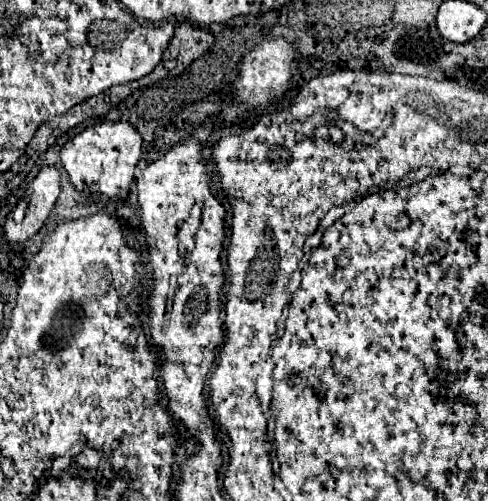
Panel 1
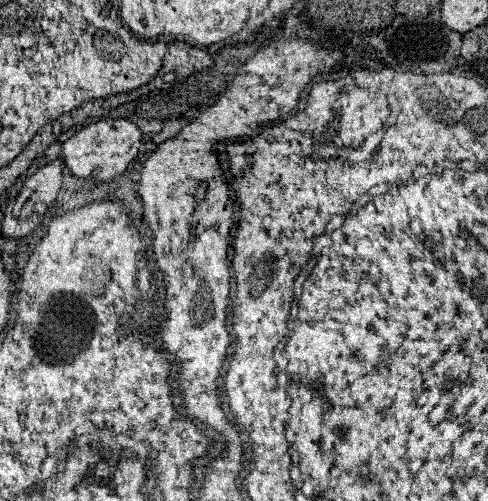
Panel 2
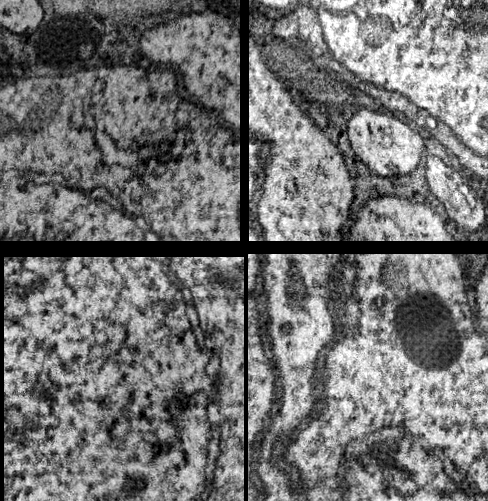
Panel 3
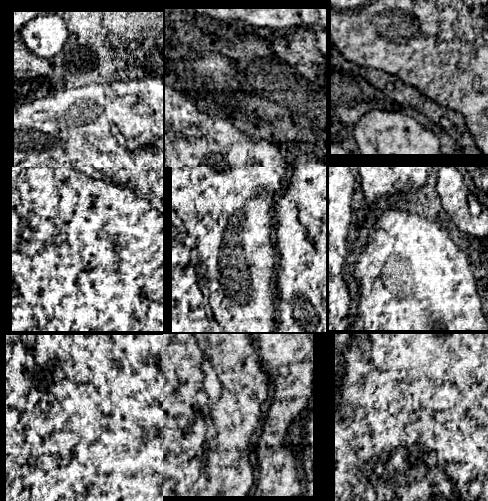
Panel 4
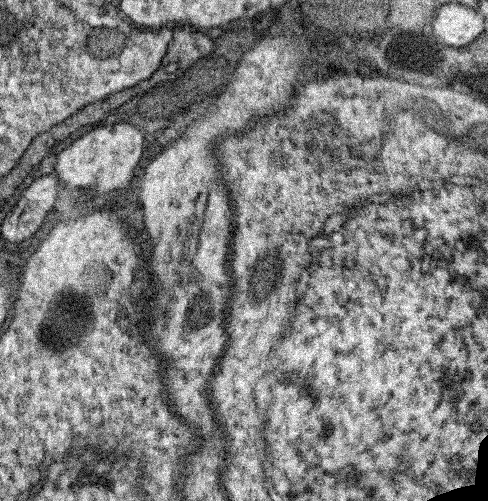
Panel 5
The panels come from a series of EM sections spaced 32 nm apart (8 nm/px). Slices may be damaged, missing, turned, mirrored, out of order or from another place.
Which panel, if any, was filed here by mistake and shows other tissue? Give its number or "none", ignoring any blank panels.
none

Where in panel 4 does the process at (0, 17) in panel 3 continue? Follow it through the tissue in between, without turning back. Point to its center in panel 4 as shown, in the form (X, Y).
(45, 35)

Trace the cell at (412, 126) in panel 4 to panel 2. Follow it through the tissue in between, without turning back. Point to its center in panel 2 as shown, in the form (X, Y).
(109, 145)

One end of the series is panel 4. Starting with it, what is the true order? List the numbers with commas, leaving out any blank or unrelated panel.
4, 1, 5, 2, 3

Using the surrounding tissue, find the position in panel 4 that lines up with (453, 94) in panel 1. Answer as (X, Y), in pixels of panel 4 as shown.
(47, 105)

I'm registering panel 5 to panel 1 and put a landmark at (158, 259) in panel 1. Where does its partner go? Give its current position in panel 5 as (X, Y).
(157, 265)

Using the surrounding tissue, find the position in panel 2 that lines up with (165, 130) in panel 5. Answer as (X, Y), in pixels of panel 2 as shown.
(161, 131)

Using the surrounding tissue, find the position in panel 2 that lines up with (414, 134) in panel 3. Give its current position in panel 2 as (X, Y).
(74, 138)

